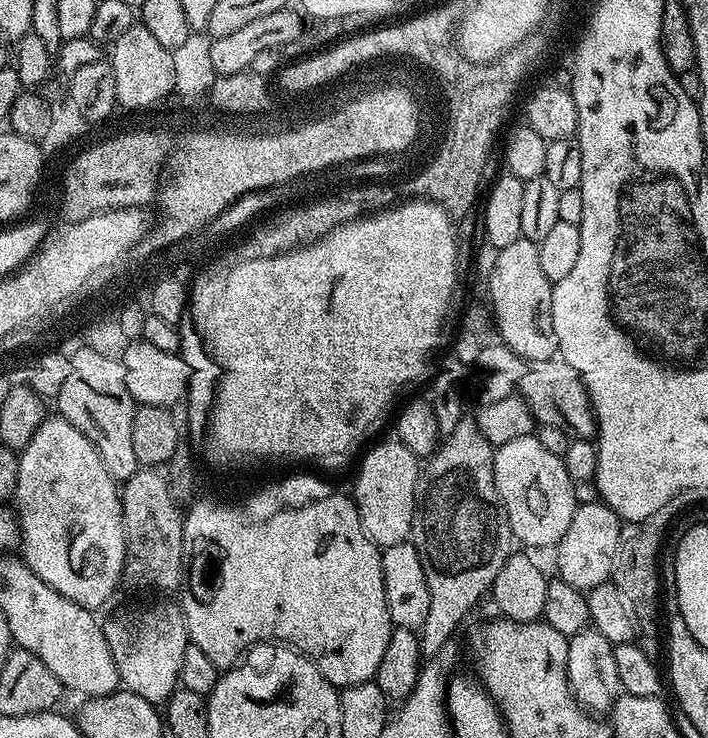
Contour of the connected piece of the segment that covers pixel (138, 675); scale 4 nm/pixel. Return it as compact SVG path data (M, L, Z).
M170 602L130 608L105 619L102 627L121 685L154 705L165 703L179 685L183 655L190 642L183 609Z

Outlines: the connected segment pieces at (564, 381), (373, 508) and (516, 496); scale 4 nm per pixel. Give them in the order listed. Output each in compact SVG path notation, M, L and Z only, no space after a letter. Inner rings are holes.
M553 358L531 361L521 371L518 394L528 404L537 425L565 428L573 437L582 440L592 440L595 437L596 415L592 412L592 399L580 376L565 360Z
M391 439L385 444L373 443L359 457L360 469L356 472L356 492L354 491L360 527L366 530L369 541L381 550L403 544L411 537L422 475L422 464L415 454L406 450L399 439Z
M534 434L514 438L514 442L506 442L495 449L494 482L506 510L510 530L519 543L521 540L528 548L551 549L560 541L562 534L566 534L566 526L570 526L570 518L574 518L578 503L572 489L575 488L574 481L570 474L566 474L563 459L550 454Z

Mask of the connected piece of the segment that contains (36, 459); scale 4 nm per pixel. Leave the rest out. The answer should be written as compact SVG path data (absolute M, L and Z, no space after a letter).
M59 414L49 415L43 421L42 426L38 426L34 438L30 438L26 447L19 449L18 455L20 461L18 462L18 486L14 497L14 511L16 520L20 523L19 551L22 553L24 564L30 566L30 570L34 570L34 574L38 574L38 578L42 578L42 582L46 582L46 586L50 586L54 590L58 590L58 594L70 598L70 602L89 610L97 610L96 608L102 607L115 594L116 587L118 589L121 587L124 575L124 555L126 554L124 505L120 502L121 489L118 487L117 481L112 479L106 466L102 466L102 458L90 442L90 438L86 438L86 434L82 434L82 430L70 426L70 422L66 422Z

